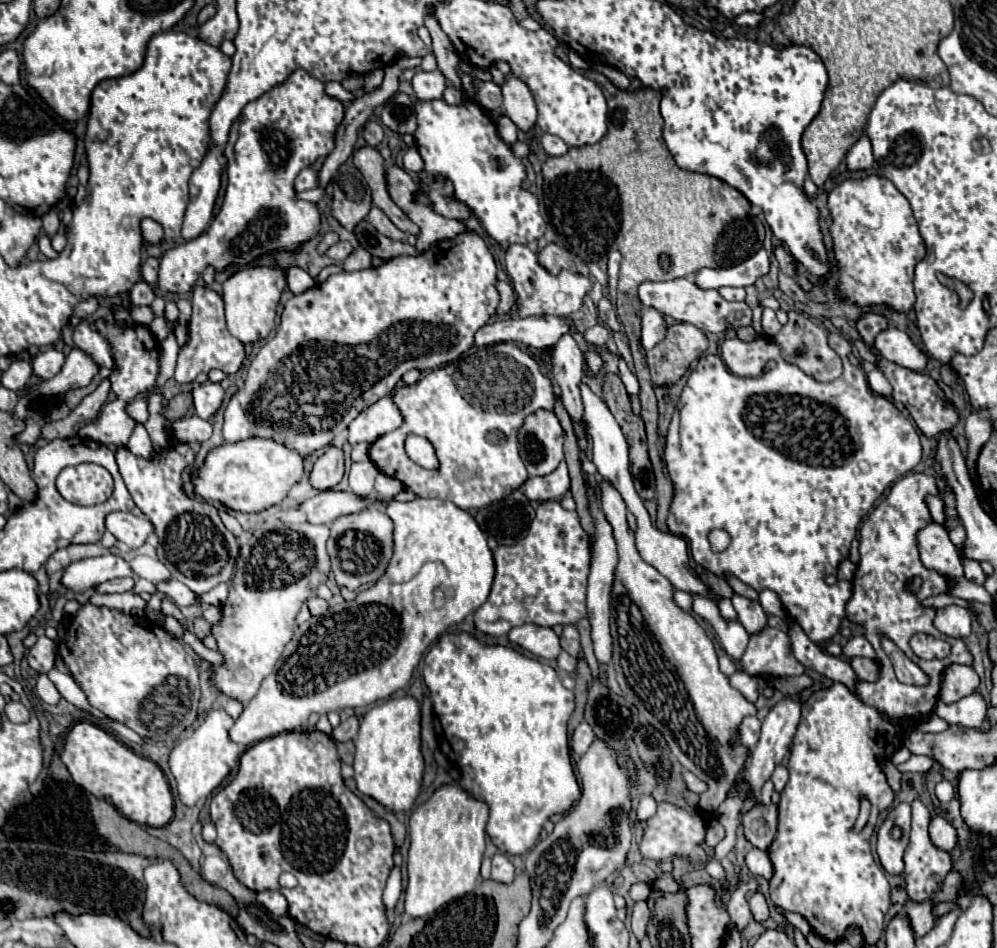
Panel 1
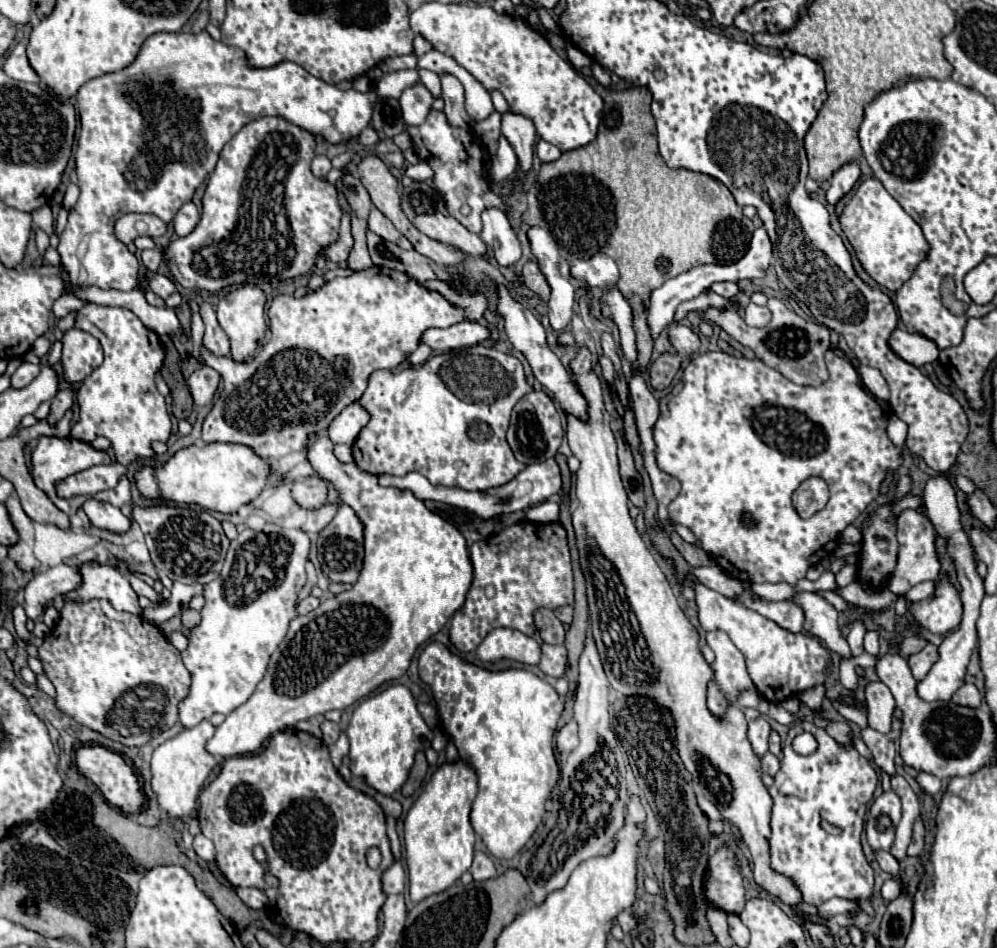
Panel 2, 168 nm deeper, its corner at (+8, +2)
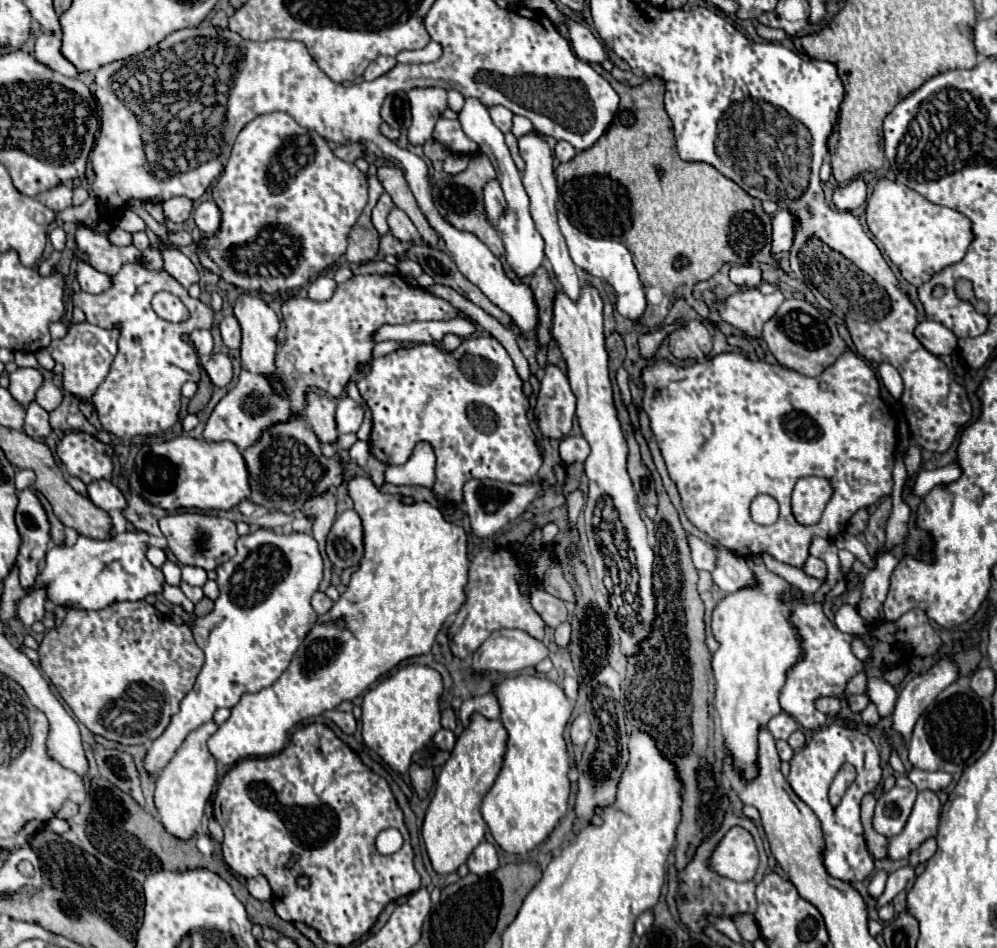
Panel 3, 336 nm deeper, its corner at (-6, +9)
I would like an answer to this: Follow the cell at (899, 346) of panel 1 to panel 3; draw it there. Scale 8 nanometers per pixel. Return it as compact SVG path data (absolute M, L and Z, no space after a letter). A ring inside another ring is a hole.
M922 321L916 327L918 341L934 355L952 355L956 351L956 335L936 321Z

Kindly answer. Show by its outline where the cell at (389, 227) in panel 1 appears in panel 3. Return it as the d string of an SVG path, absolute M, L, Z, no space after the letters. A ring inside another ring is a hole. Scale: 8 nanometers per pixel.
M392 209L388 215L388 225L392 235L402 243L420 243L420 233L414 227L414 223L408 219L408 215L400 209Z

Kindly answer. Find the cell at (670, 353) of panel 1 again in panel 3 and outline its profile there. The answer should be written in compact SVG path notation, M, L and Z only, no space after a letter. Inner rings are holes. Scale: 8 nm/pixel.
M690 321L688 325L672 331L668 337L670 337L670 351L678 359L698 359L698 355L704 353L700 347L706 347L706 357L712 351L710 333L700 321Z

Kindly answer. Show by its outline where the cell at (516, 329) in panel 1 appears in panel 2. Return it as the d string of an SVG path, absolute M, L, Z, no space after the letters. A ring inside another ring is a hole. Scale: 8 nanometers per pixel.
M464 320L460 324L454 324L450 328L430 328L422 334L422 342L428 344L434 350L446 352L446 350L458 350L458 348L468 348L474 344L480 344L484 340L490 338L490 328L480 324L480 322L472 322L472 320Z

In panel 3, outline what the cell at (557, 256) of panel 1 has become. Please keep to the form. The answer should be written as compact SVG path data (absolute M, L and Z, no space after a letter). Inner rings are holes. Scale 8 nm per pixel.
M540 267L532 281L530 281L530 289L534 293L534 301L538 305L538 325L536 325L536 337L538 337L538 351L536 351L536 361L540 367L546 367L546 353L548 353L548 343L552 339L550 335L550 325L552 325L552 301L556 295L558 285L552 283L550 273Z

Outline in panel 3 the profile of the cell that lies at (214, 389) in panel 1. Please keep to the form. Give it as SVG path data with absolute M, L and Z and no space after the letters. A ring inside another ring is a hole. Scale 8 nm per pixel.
M226 353L210 355L210 359L204 363L204 369L216 387L226 387L232 381L232 361Z

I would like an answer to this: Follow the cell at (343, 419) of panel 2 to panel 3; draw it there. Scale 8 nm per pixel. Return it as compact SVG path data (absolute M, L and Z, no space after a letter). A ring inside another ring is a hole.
M350 397L338 399L336 405L336 429L338 433L356 433L362 423L364 411L358 403L354 403Z

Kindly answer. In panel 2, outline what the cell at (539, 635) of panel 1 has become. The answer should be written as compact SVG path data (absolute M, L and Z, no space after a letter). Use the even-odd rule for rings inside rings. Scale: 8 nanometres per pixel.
M512 628L492 630L478 646L478 652L476 652L476 656L484 662L496 662L496 660L508 658L522 664L538 664L540 654L542 654L542 648L532 636L526 636Z

